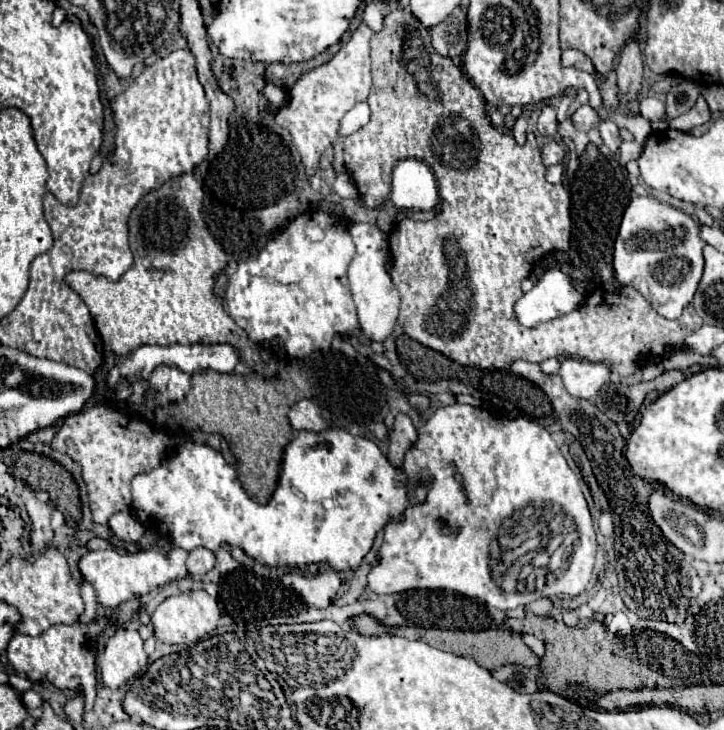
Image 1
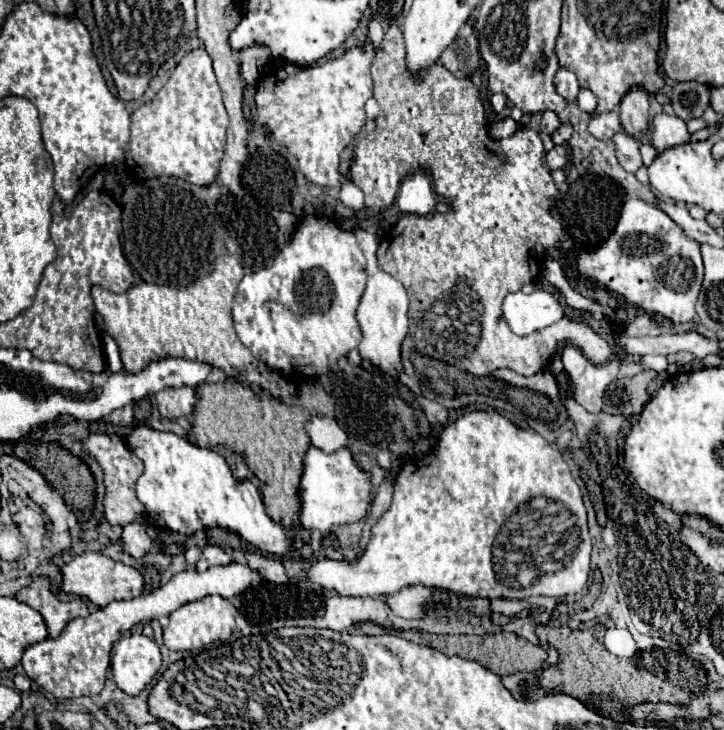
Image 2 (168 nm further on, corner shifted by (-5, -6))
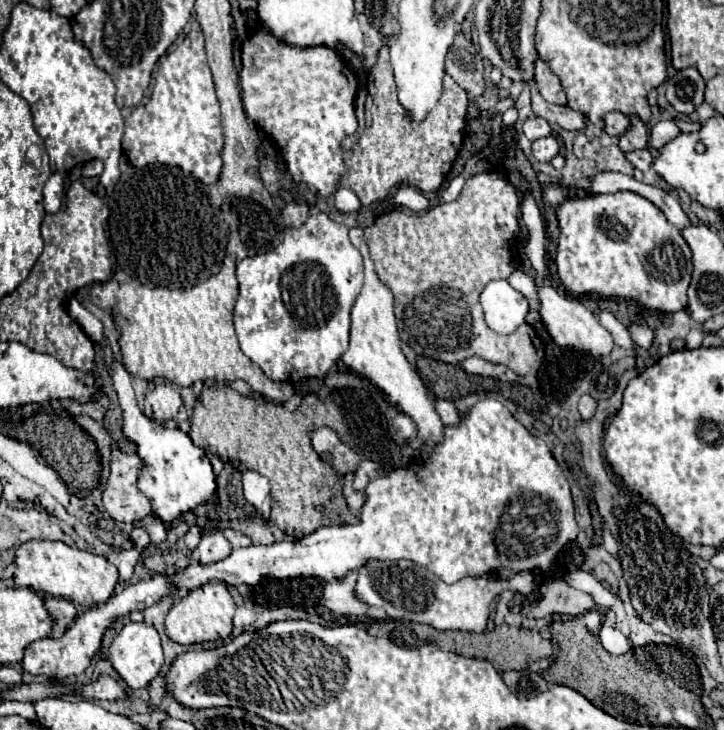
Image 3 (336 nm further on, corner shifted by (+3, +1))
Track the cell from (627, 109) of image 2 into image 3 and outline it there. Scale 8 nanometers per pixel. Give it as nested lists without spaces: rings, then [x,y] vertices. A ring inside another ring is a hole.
[[[626,114],[626,116],[630,120],[630,128],[620,136],[622,152],[646,148],[648,146],[648,126],[636,114]]]

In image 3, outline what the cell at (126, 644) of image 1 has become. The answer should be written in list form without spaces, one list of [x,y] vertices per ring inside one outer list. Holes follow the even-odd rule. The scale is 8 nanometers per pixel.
[[[130,622],[126,624],[112,640],[110,648],[108,648],[108,654],[110,654],[110,662],[114,666],[114,670],[118,672],[118,676],[132,688],[132,690],[138,690],[138,688],[146,688],[148,682],[152,678],[158,676],[162,664],[164,664],[164,656],[162,656],[162,646],[160,646],[160,636],[156,632],[156,628],[148,626],[148,624],[136,624],[136,622]]]

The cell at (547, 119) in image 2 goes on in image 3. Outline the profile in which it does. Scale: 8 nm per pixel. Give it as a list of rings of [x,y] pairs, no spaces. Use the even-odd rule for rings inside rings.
[[[532,82],[532,110],[536,116],[548,120],[550,124],[558,124],[564,130],[582,130],[584,128],[584,116],[580,116],[578,112],[572,112],[572,108],[568,106],[558,106],[558,104],[550,104],[546,102],[536,84]]]

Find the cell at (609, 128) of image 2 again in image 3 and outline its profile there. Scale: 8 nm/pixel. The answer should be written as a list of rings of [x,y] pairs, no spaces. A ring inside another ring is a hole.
[[[608,112],[606,116],[604,116],[604,132],[608,132],[610,136],[620,136],[620,134],[624,134],[624,130],[628,128],[628,118],[626,118],[626,114],[622,114],[622,112]]]

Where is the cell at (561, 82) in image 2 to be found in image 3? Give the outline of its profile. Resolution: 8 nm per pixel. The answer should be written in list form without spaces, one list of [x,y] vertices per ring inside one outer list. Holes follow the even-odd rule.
[[[538,60],[536,62],[536,86],[542,94],[542,98],[546,102],[552,102],[552,104],[558,104],[558,106],[566,106],[566,92],[564,92],[564,86],[558,78],[558,74],[554,74],[548,64],[544,60]]]

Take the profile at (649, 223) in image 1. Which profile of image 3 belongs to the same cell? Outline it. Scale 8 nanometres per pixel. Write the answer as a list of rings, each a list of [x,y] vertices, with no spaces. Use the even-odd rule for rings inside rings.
[[[634,192],[598,194],[588,198],[566,200],[558,208],[558,276],[572,294],[598,294],[602,298],[632,298],[646,308],[662,312],[678,312],[688,306],[688,284],[692,274],[692,252],[678,228],[668,224],[666,216],[646,198]]]

